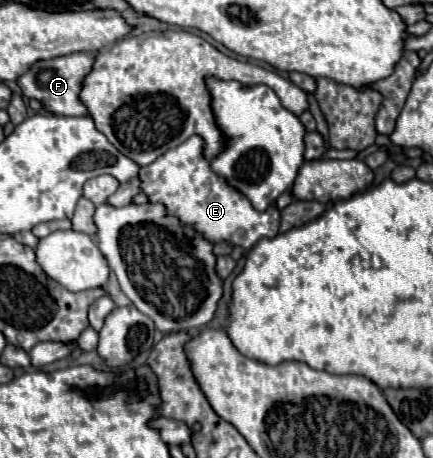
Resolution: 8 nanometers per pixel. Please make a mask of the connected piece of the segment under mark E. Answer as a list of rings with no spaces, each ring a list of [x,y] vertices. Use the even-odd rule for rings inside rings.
[[[191,136],[187,142],[183,142],[177,148],[167,150],[165,154],[161,154],[161,158],[157,158],[153,164],[141,168],[139,172],[141,176],[141,190],[149,196],[149,202],[161,202],[167,206],[167,212],[177,216],[183,224],[193,224],[199,232],[205,234],[205,238],[209,238],[211,242],[221,242],[221,240],[229,240],[233,246],[241,246],[245,250],[249,250],[253,244],[257,244],[261,238],[273,238],[279,230],[279,220],[277,220],[277,208],[271,206],[265,212],[253,210],[251,202],[239,194],[237,190],[233,190],[223,178],[219,178],[217,174],[211,172],[209,162],[203,156],[203,140],[199,136]]]

